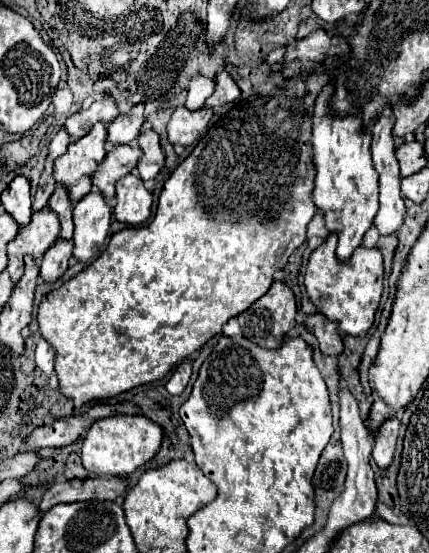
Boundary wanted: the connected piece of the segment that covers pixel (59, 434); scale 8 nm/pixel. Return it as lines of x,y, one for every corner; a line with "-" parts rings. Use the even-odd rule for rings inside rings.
95,404
87,412
79,416
65,416
51,424
35,428
27,438
27,450
41,450
41,448
61,448
73,444
77,438
85,436
89,426
95,420
109,418
115,414
137,414
139,410
133,404

